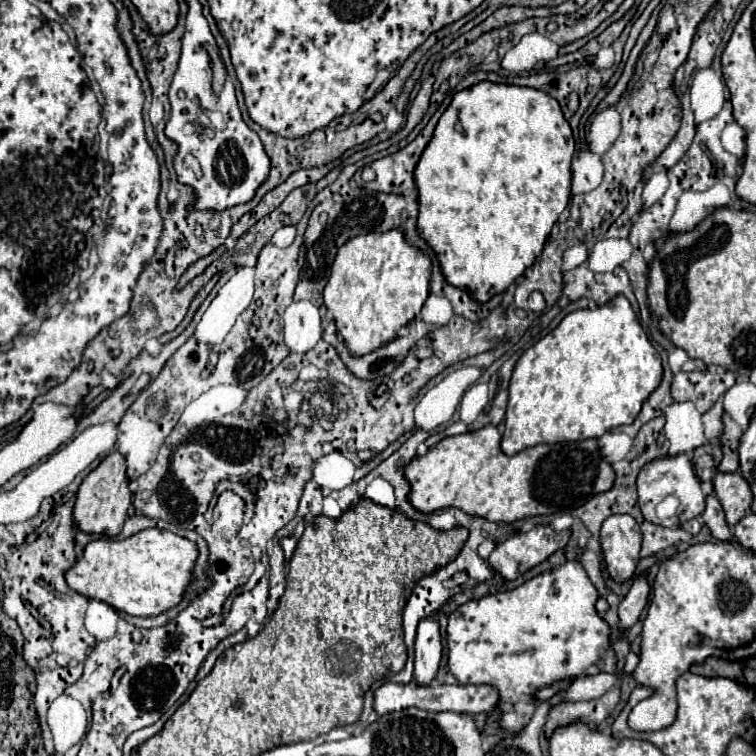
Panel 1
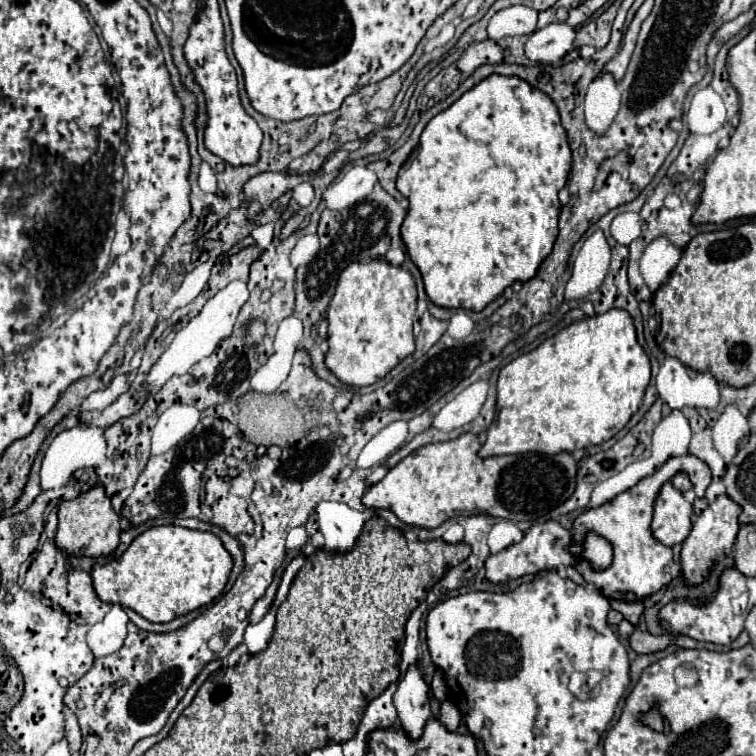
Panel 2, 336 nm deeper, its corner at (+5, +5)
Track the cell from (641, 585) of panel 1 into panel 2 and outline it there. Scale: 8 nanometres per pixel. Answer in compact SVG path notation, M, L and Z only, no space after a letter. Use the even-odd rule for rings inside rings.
M670 482L662 484L658 492L650 528L654 538L664 546L684 542L692 530L692 506Z

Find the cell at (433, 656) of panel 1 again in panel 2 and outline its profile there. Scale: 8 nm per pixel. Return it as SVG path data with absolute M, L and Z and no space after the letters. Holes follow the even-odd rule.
M412 664L406 670L406 676L398 684L398 690L394 694L394 706L398 710L400 724L412 740L416 740L422 734L424 724L430 718L428 692L430 690L424 682L422 670L416 664Z

